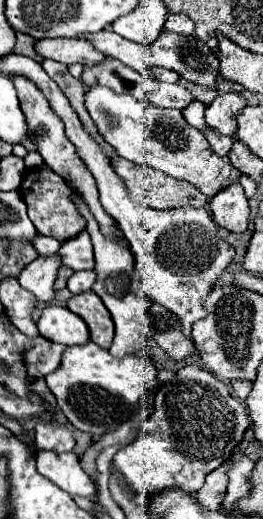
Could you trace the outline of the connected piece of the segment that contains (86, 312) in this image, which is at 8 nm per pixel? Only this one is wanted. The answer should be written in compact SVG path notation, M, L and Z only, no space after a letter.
M93 291L73 295L67 303L67 309L73 311L75 315L79 315L87 323L93 343L97 343L103 349L111 347L113 319L111 319L111 313L107 311L107 307L103 305L103 301Z

